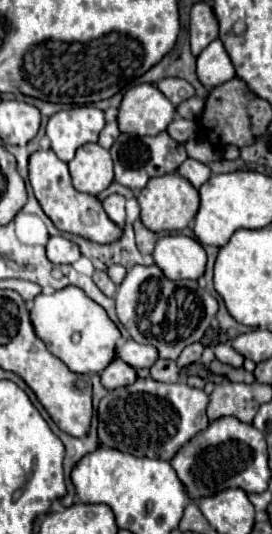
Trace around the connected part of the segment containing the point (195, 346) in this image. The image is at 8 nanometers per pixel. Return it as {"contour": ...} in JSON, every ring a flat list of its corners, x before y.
{"contour":[[192,343,192,347,186,347,180,355,180,359,176,361,178,367,186,367,186,365,192,365,194,361,198,361,202,355,202,343]]}

